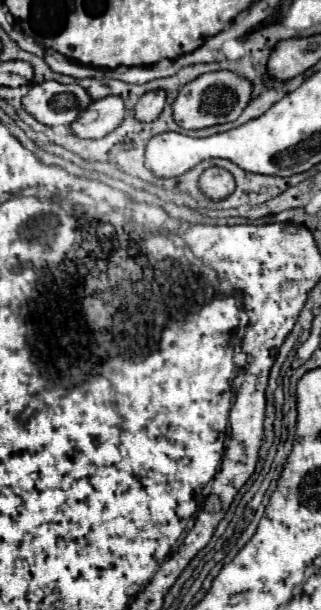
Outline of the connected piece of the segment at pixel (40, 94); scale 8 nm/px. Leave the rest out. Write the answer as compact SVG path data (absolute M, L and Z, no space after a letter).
M40 82L40 84L30 84L28 92L24 94L24 110L34 116L38 122L46 126L56 126L56 124L70 124L78 118L82 110L88 108L90 104L88 92L78 86L78 84L60 84L60 82Z

